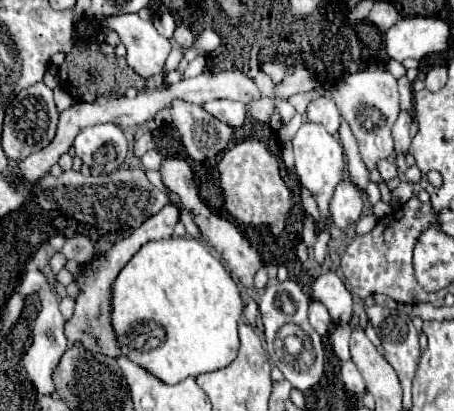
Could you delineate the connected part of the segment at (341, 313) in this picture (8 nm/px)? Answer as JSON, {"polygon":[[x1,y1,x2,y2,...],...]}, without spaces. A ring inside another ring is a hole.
{"polygon":[[324,273,312,283,312,299,328,307,334,323,348,323,352,319,352,293,336,273]]}

